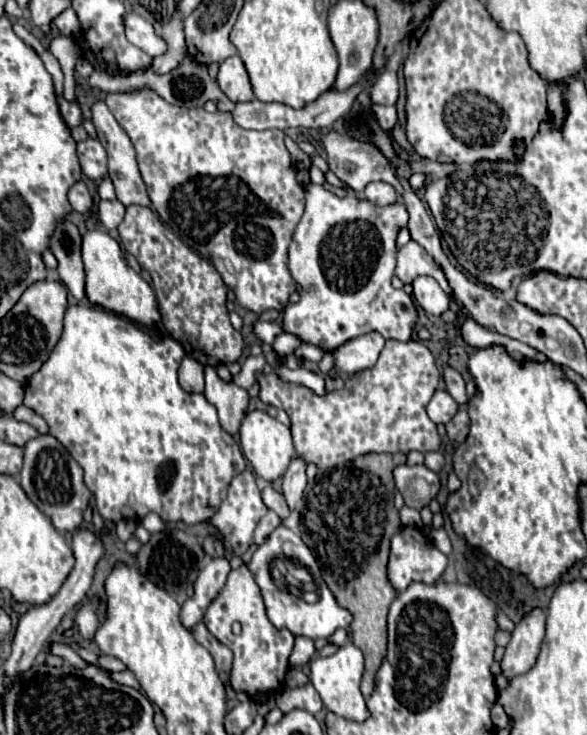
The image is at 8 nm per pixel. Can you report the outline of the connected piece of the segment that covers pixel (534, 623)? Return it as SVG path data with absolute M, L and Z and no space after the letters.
M535 607L527 615L523 615L523 619L515 625L511 641L505 647L501 669L507 679L527 673L527 669L531 669L539 655L543 637L545 637L545 611L541 607Z

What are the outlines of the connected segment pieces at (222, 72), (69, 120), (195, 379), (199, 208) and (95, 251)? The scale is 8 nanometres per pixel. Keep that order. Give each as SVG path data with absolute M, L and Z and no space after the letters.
M233 55L233 57L229 57L221 63L217 83L219 83L221 91L233 103L243 103L243 101L253 101L255 99L251 83L249 83L249 75L245 71L245 65L237 55Z
M61 97L61 99L59 99L59 111L61 111L61 117L63 117L63 121L67 123L67 127L77 127L77 125L81 125L83 115L81 115L79 105L75 105L75 101L69 103L69 101L65 101L65 99Z
M185 357L179 367L179 385L189 393L203 393L205 379L203 379L203 365L199 361Z
M153 89L109 93L105 103L135 147L141 177L159 217L183 243L187 241L189 247L195 247L215 265L241 307L257 315L269 309L283 311L289 303L289 295L295 291L295 281L287 269L287 247L305 203L303 187L295 179L293 163L283 143L285 133L281 129L241 129L235 125L231 113L207 113L205 109L189 111L167 105Z
M91 229L83 235L83 263L85 263L85 289L87 289L87 297L93 305L101 305L107 311L113 311L117 315L125 315L131 321L143 323L147 327L159 327L161 329L161 317L159 317L159 309L157 309L157 299L153 289L147 285L147 281L135 273L127 259L123 249L119 247L119 243L105 231L99 229Z

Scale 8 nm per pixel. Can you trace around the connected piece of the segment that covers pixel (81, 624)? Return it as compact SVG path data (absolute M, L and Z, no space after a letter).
M87 603L87 605L83 605L79 609L79 615L77 615L77 621L75 623L77 623L77 629L79 629L79 633L83 637L87 637L87 639L93 637L95 629L99 627L97 625L97 615L95 615L95 609L93 609L93 603Z

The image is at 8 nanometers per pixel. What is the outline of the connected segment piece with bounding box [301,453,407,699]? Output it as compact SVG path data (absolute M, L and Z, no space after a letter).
M369 453L341 467L335 467L331 471L317 475L315 487L307 491L307 509L301 519L305 527L303 529L305 543L315 553L327 587L335 595L337 603L353 615L351 641L365 655L365 673L363 673L363 685L361 685L361 693L365 699L373 693L375 673L387 655L387 613L391 603L397 597L397 591L387 581L387 557L389 557L389 541L401 529L399 511L393 505L393 491L395 491L393 469L405 461L407 461L405 453L395 453L395 455Z

